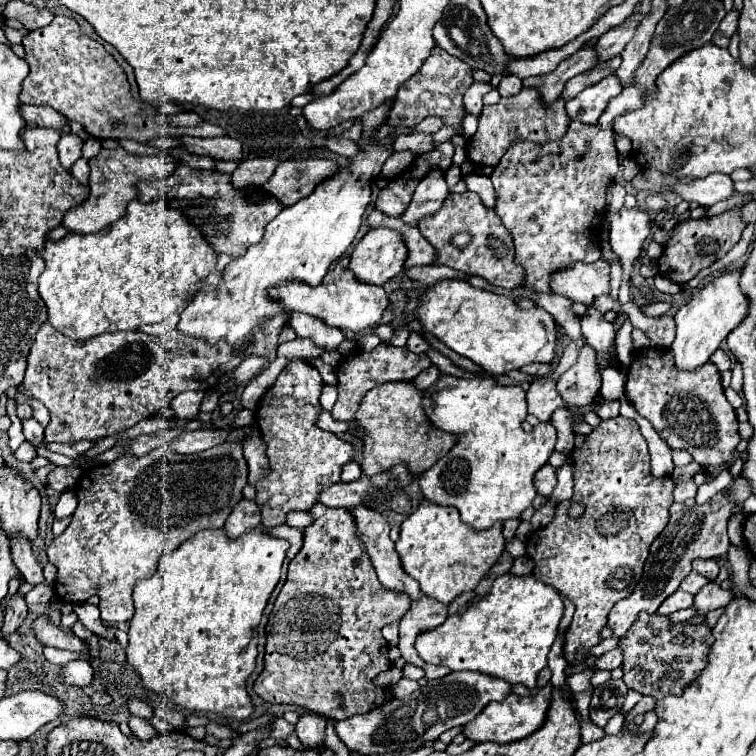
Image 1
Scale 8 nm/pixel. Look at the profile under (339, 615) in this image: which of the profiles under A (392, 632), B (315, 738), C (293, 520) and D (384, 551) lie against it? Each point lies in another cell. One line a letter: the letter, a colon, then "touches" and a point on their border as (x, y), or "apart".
A: touches (383, 635)
B: touches (318, 713)
C: touches (313, 517)
D: touches (370, 560)

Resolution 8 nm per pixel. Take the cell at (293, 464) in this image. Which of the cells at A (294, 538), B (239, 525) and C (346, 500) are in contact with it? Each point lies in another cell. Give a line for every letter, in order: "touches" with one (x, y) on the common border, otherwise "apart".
A: touches (277, 527)
B: touches (260, 511)
C: touches (325, 489)

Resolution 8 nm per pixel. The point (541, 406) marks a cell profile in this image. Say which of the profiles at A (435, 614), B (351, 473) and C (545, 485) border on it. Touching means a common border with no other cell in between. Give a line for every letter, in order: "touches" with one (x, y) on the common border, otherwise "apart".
A: apart
B: apart
C: apart

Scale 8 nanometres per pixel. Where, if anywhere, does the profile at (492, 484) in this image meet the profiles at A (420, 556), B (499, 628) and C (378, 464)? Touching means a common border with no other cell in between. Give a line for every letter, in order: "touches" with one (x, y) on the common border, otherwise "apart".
A: touches (460, 516)
B: apart
C: touches (439, 430)

